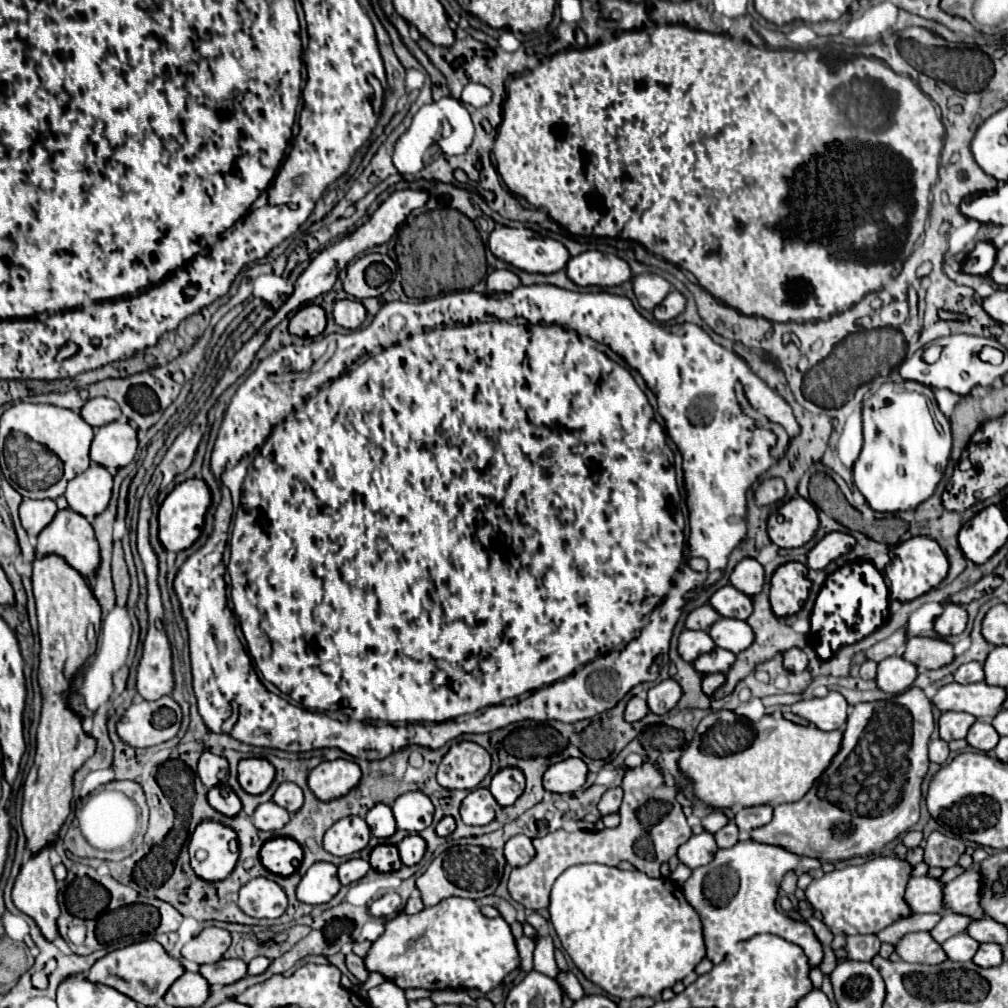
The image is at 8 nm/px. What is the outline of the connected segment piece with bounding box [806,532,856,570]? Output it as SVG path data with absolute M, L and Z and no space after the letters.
M830 532L826 534L808 554L808 568L824 570L832 560L848 554L854 548L856 540L846 532Z

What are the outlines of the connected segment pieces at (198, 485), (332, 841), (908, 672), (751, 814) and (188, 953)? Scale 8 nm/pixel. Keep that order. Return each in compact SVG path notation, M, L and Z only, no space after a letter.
M190 478L190 480L184 480L182 484L178 484L168 496L166 500L162 502L160 510L158 510L158 538L162 542L162 546L166 550L172 550L172 552L180 552L180 550L186 550L192 546L192 542L200 536L202 532L202 526L204 526L204 514L206 514L206 508L210 506L210 490L208 486L204 484L204 480L200 478Z
M348 816L338 820L326 834L324 834L324 848L334 856L350 856L360 852L368 846L370 828L358 816Z
M890 656L878 664L876 682L878 688L888 694L902 694L912 686L918 676L918 666L902 660L902 656Z
M770 804L738 808L738 812L736 812L736 824L738 824L738 828L740 828L742 834L748 834L754 828L766 826L772 820L772 812L774 812L774 806L770 806Z
M204 928L192 942L182 948L182 956L196 964L210 964L224 958L224 952L230 948L232 936L222 928Z

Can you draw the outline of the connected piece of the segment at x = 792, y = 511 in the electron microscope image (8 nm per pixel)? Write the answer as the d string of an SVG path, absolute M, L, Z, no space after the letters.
M796 496L782 504L778 514L784 518L782 524L778 524L776 514L768 520L768 536L778 548L800 548L812 540L818 528L818 512L812 502Z

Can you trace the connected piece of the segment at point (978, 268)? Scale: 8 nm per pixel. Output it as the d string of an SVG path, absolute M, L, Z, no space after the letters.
M980 242L962 262L962 272L986 276L992 270L994 258L996 258L996 248L990 242Z

